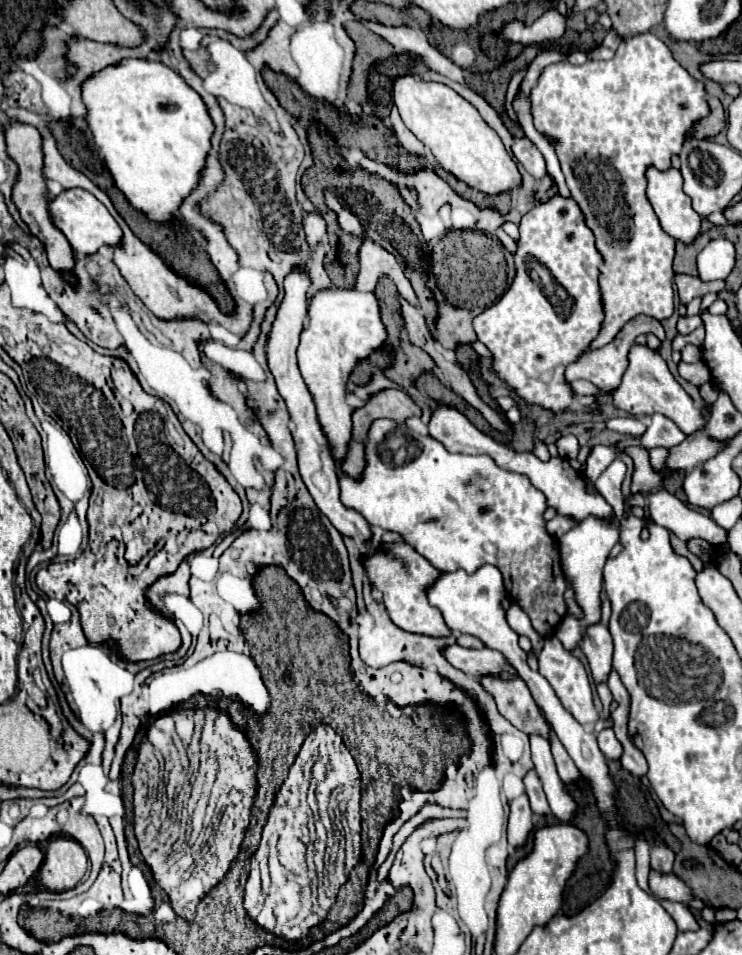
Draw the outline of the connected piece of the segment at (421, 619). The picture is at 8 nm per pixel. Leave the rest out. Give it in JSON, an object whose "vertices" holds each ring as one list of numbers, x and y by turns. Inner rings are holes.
{"vertices":[[380,542,380,544,388,544,392,552,376,552,376,548,372,548,372,552,368,556,362,556,360,562,364,566,370,584,382,592,382,602,392,622,402,630,414,634,428,634,436,638,448,636,450,630,444,624,440,610,428,604,428,584,432,584,432,580,440,576,440,570,432,568,432,564,428,564,428,560,424,560,424,556,420,556,406,542]]}

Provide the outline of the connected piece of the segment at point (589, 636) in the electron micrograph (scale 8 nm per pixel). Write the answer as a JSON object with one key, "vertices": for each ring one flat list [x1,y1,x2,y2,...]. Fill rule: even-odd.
{"vertices":[[598,624,586,626,580,648,590,662,594,680,606,682,608,672,612,668,612,636,610,636,610,632]]}

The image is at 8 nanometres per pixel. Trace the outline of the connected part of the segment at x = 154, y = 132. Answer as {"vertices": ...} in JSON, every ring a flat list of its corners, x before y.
{"vertices":[[124,58,118,64,110,64,88,76,80,88,88,130,92,132,94,144,100,148,116,186,130,204,142,210,150,220,168,222,176,214,182,198,198,184,198,172,204,166,204,156,210,148,214,126,202,98,162,62,140,58]]}

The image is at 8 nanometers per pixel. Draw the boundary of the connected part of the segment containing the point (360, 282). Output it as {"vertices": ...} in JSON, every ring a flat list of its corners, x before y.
{"vertices":[[362,240,362,244,358,246,358,274,354,280,354,290,358,292,372,292,376,286,376,280,386,274,394,280,394,284,398,286,398,292,412,304,416,304,416,294,408,282,408,278,404,276,398,260,392,256,392,252,388,252,386,248,380,248,374,240]]}

